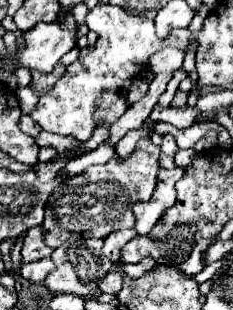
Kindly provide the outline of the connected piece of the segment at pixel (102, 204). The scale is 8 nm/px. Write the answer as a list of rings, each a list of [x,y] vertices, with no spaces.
[[[152,138],[138,142],[136,150],[128,160],[114,156],[104,166],[90,166],[86,172],[70,178],[52,194],[44,218],[44,230],[48,246],[58,248],[68,238],[106,238],[110,232],[120,228],[134,228],[132,206],[136,202],[148,202],[156,190],[160,170],[160,146]]]

